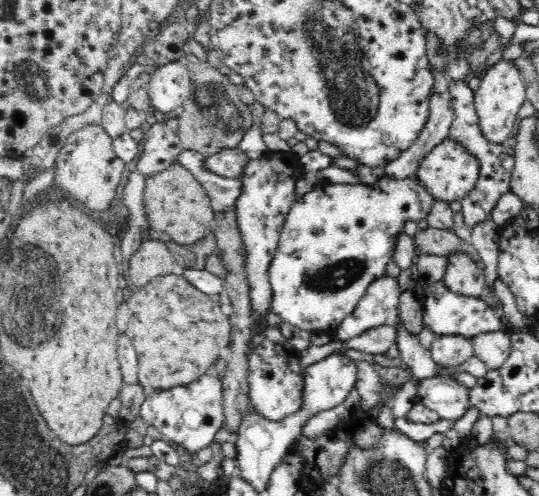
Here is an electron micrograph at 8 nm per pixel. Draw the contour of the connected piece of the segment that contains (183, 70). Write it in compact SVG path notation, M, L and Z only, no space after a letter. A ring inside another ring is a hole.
M185 60L171 61L151 69L150 73L148 95L152 106L167 115L180 112L193 93Z

